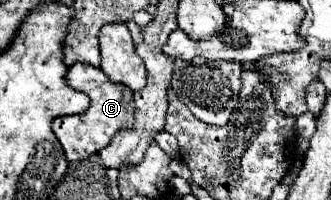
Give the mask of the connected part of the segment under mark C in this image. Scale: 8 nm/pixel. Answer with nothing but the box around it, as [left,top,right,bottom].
[53,63,133,161]

